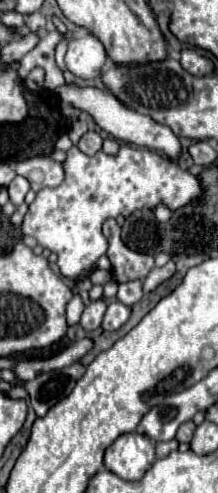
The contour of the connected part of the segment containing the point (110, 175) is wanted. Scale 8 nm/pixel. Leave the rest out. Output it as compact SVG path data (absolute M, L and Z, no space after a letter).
M121 145L117 155L107 155L103 151L95 155L85 155L77 147L71 147L67 151L65 159L65 181L55 189L41 189L35 197L35 201L29 205L29 211L21 223L23 235L33 235L41 247L47 247L49 251L57 253L57 265L61 273L69 279L77 279L79 275L89 275L95 269L95 263L101 255L105 255L108 244L101 231L105 219L109 217L127 217L135 209L155 209L155 205L161 201L171 211L187 205L191 199L201 195L201 185L195 175L181 169L175 161L165 159L149 149L139 149L135 145Z

